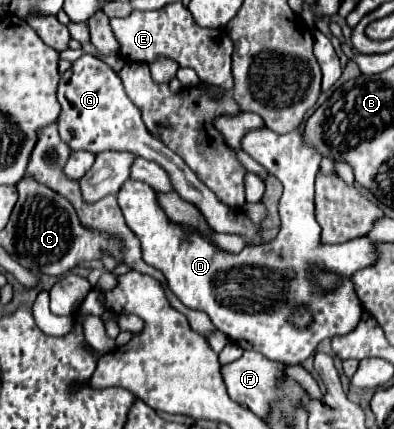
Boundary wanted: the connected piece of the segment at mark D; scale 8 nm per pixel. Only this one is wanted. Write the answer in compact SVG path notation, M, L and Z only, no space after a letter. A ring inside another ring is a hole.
M267 128L253 130L253 132L245 134L241 144L249 156L253 156L259 164L263 164L269 170L269 174L273 174L283 184L283 196L279 200L281 230L279 230L277 238L271 240L269 244L265 244L261 248L243 248L239 254L227 254L223 250L215 250L215 246L211 246L201 236L197 236L189 230L183 230L179 224L171 222L157 202L157 192L141 180L125 182L125 186L117 194L119 208L125 216L127 226L141 240L143 260L165 274L167 286L187 308L207 312L213 326L217 330L225 332L231 338L231 342L235 342L243 350L257 350L265 358L277 360L277 362L303 364L315 352L315 344L319 344L326 338L346 335L359 324L363 308L359 306L359 300L351 286L351 276L357 270L377 262L377 242L371 238L357 238L357 240L349 240L349 242L333 244L333 246L329 246L329 244L323 246L319 242L319 224L315 220L315 204L313 204L313 182L315 182L315 174L319 170L319 162L323 156L315 148L311 148L303 142L301 128L297 128L289 134L275 134ZM309 264L315 264L319 268L327 268L327 270L339 274L341 276L339 290L335 290L335 294L327 294L327 298L319 298L319 294L311 294L311 278L309 278L309 270L307 270ZM295 302L307 302L307 306L311 306L311 312L315 314L315 322L307 330L295 330L287 322Z

